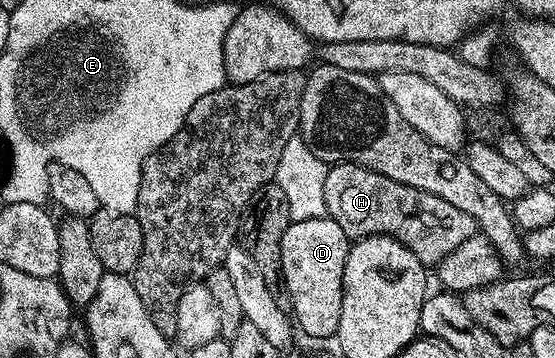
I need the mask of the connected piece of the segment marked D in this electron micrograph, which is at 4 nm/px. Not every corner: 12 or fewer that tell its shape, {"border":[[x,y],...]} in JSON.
{"border":[[332,217],[292,221],[281,269],[294,324],[339,332],[352,242]]}

